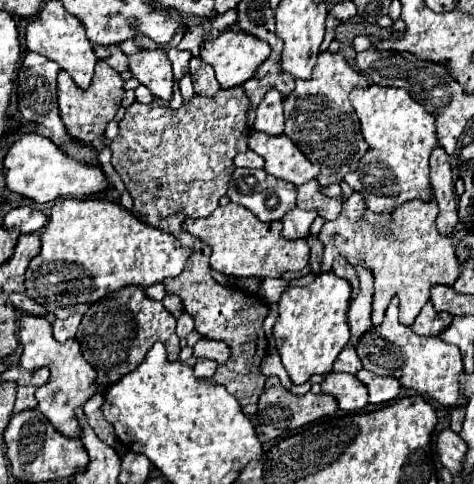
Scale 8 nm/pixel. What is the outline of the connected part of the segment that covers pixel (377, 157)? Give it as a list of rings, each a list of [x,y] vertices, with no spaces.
[[[377,87],[353,89],[349,97],[359,121],[369,151],[363,155],[355,173],[345,175],[347,185],[361,195],[403,195],[403,201],[431,199],[433,187],[429,179],[429,155],[439,147],[435,117],[421,107],[405,89]]]

